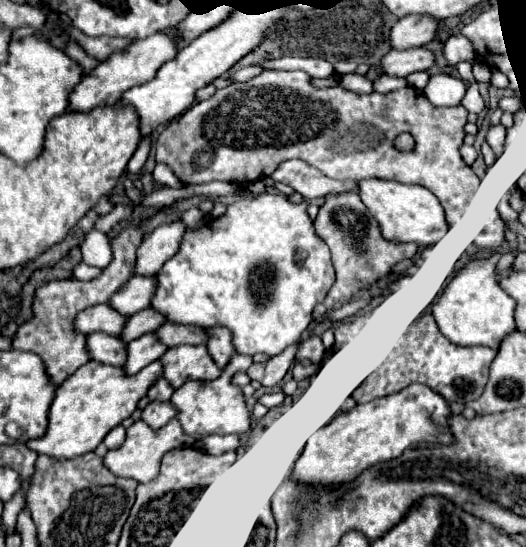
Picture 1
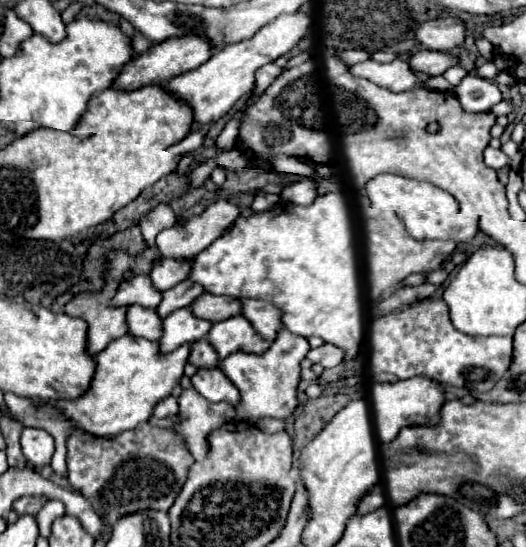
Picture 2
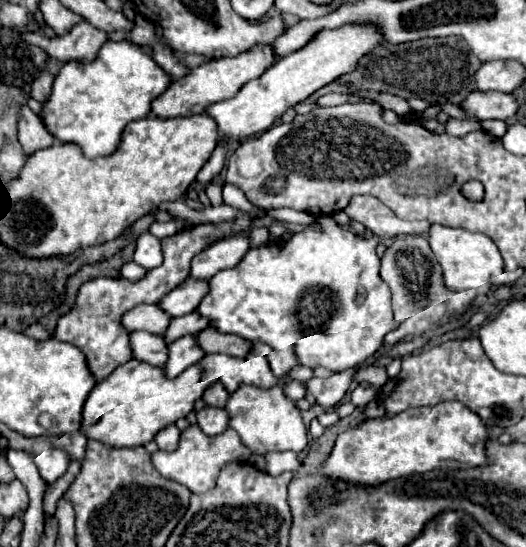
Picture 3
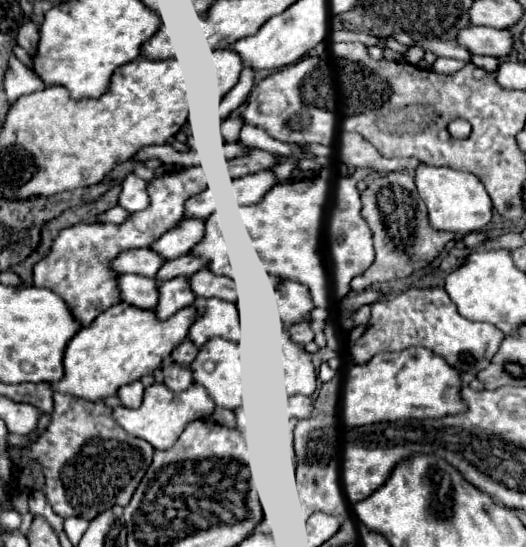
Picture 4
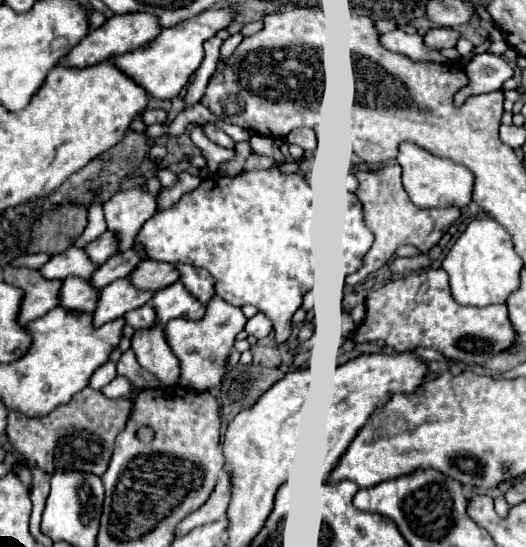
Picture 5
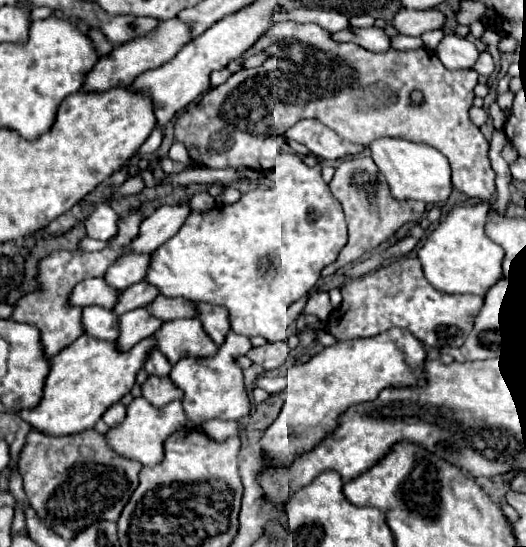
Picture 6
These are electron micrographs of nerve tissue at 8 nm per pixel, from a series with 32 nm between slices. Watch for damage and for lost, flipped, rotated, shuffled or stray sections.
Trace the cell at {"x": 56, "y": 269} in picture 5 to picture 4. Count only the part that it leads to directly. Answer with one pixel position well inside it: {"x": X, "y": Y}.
{"x": 142, "y": 261}

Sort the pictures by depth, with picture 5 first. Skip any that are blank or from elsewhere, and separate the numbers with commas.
5, 2, 6, 1, 3, 4

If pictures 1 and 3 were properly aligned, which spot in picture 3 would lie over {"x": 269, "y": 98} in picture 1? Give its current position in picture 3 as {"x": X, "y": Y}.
{"x": 345, "y": 128}

